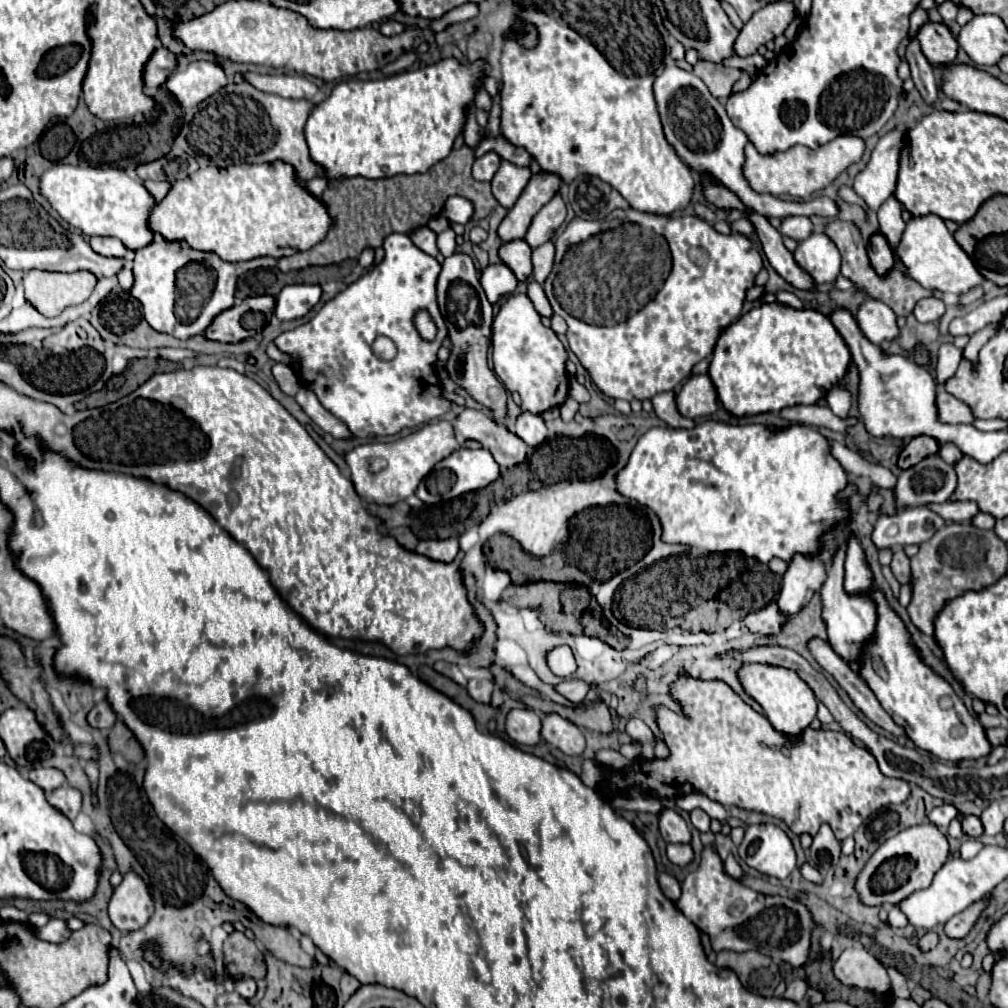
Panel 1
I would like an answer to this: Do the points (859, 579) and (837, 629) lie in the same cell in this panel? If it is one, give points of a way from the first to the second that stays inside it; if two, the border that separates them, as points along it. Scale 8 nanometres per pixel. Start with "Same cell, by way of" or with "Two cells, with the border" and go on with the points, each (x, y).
Two cells, with the border (845, 556), (844, 591), (850, 595), (867, 595), (875, 602), (876, 611)

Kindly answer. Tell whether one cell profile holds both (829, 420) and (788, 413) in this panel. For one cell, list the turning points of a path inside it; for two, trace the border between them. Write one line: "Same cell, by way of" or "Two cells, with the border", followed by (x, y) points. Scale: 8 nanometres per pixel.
Same cell, by way of (809, 417)

